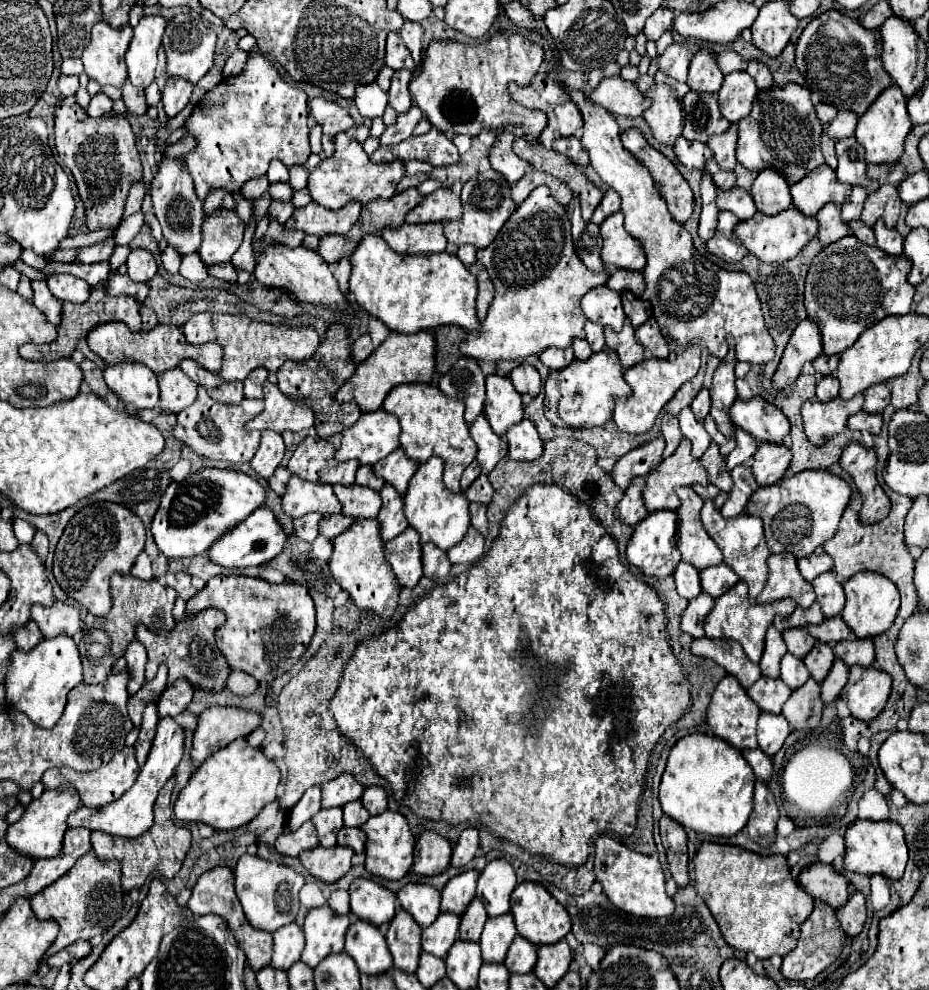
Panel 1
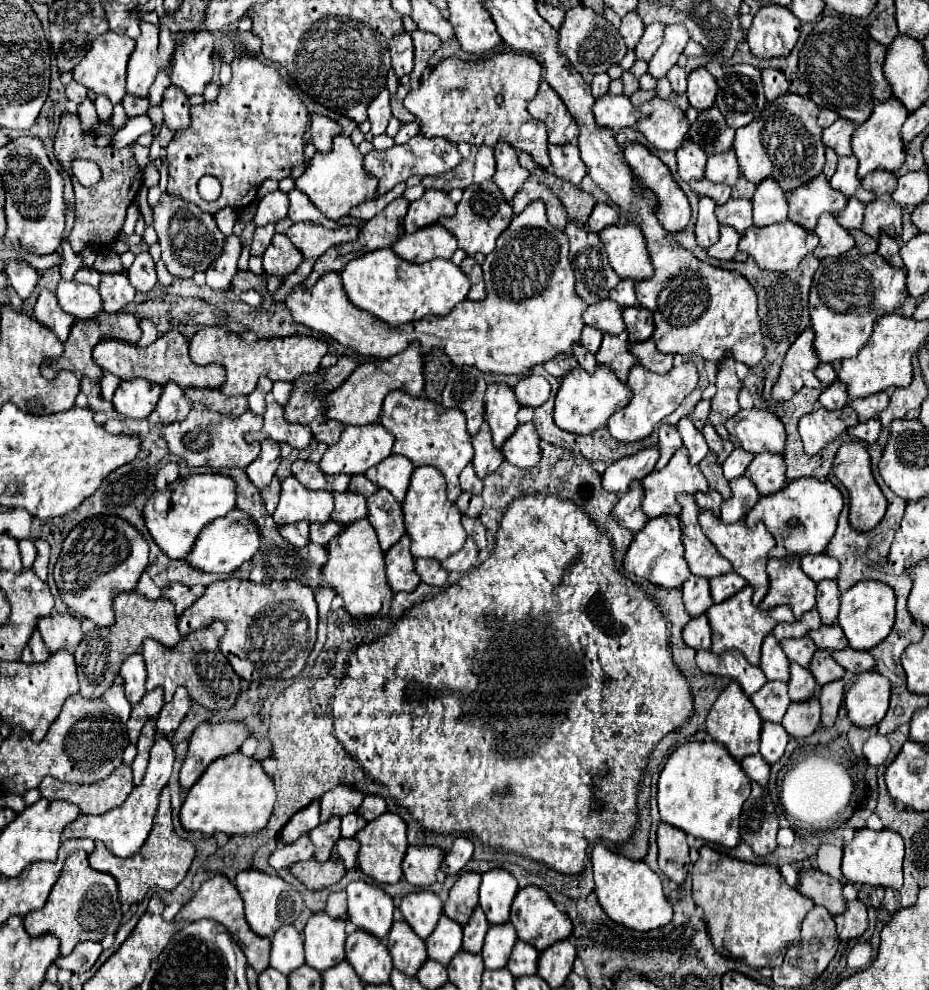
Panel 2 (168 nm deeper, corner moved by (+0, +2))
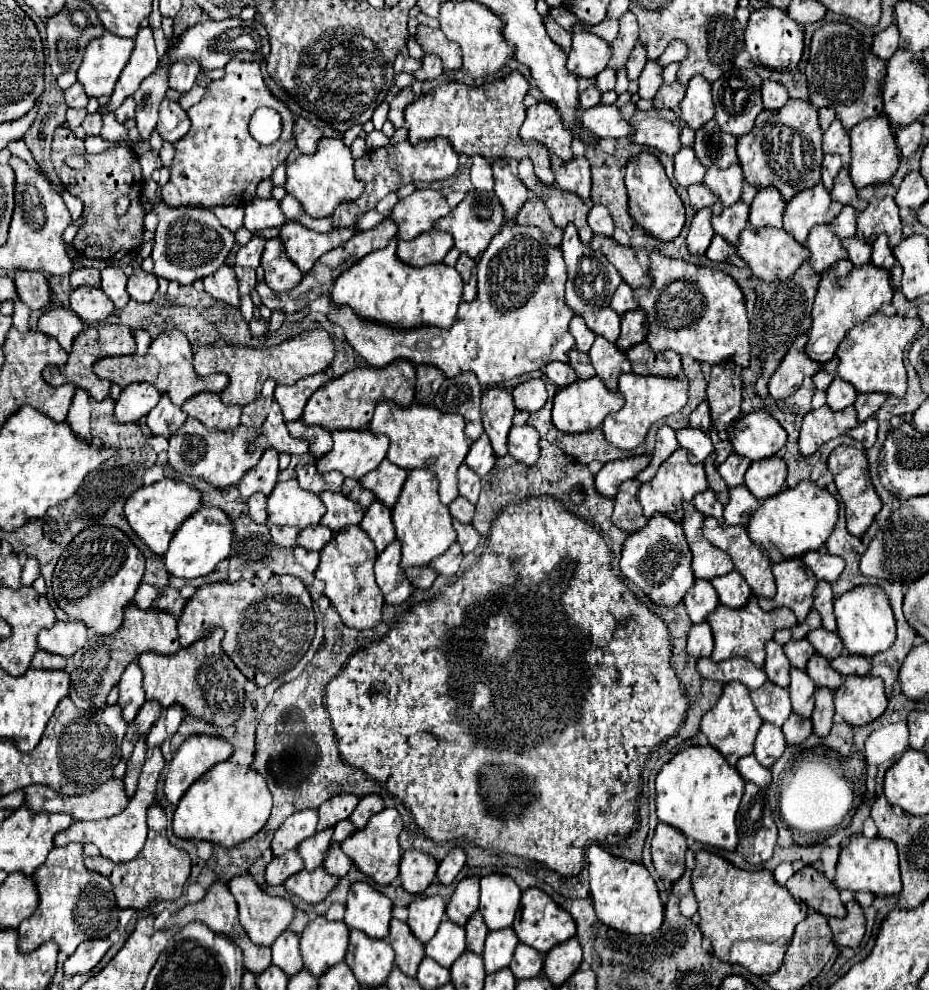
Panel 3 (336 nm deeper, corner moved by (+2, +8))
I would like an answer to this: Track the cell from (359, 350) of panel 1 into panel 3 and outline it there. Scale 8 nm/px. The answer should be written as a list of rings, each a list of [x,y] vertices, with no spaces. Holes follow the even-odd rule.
[[[320,373],[320,375],[310,375],[308,379],[300,379],[300,383],[294,383],[294,385],[288,385],[288,387],[276,385],[274,399],[280,403],[284,419],[286,421],[298,419],[302,415],[308,399],[312,397],[312,393],[328,381],[330,381],[330,375]]]

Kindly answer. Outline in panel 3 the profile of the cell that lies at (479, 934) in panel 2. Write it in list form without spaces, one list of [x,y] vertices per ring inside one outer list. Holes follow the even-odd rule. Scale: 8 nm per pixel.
[[[476,911],[466,923],[466,947],[468,947],[468,951],[480,955],[486,935],[488,935],[488,927],[486,927],[480,911]]]

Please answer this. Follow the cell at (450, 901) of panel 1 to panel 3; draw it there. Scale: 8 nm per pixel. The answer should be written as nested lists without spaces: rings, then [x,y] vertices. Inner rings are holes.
[[[476,875],[460,879],[454,895],[450,897],[450,903],[446,905],[448,919],[452,919],[458,925],[466,925],[468,917],[478,909],[478,895],[480,895],[478,883],[480,883],[480,877]]]

